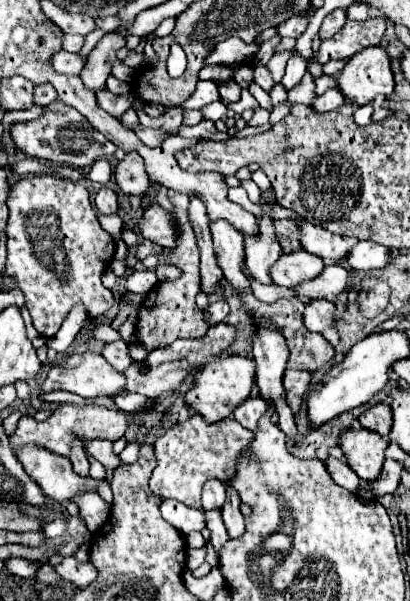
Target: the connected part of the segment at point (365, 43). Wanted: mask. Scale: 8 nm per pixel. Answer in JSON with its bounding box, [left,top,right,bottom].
[317,19,385,63]

